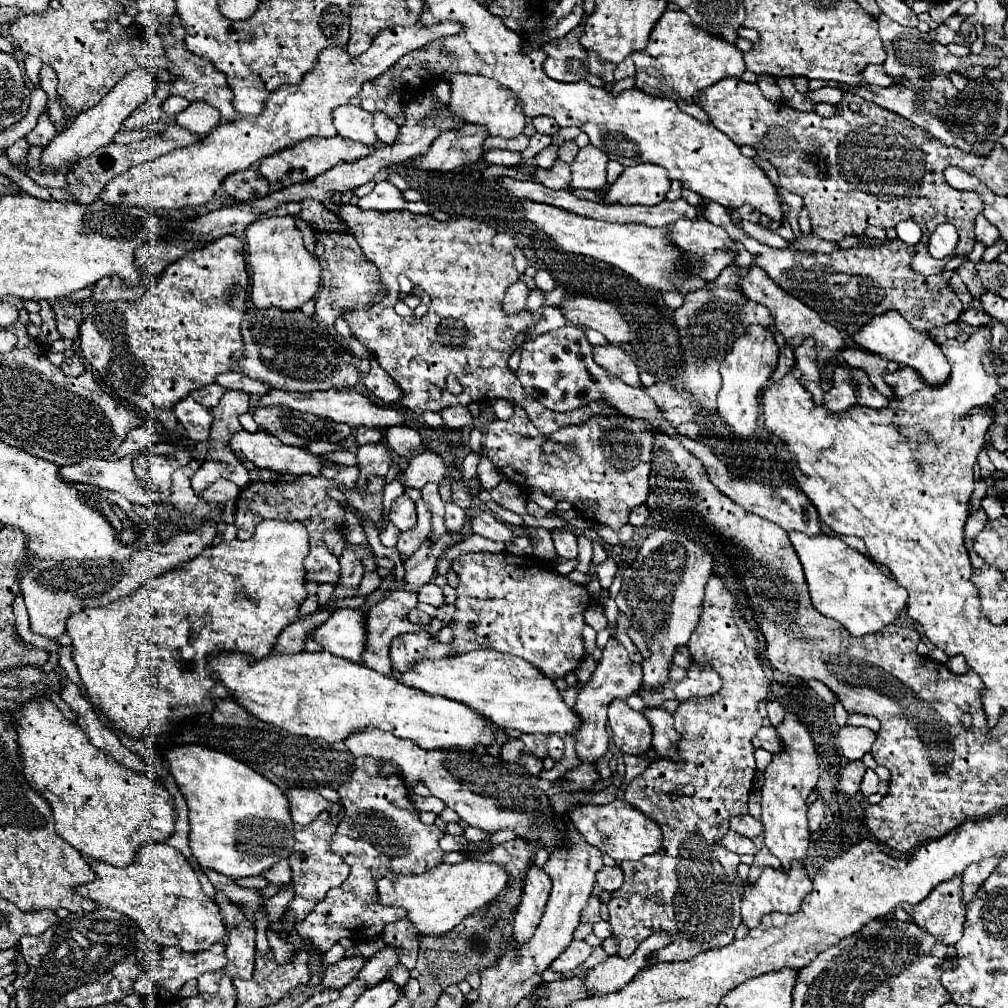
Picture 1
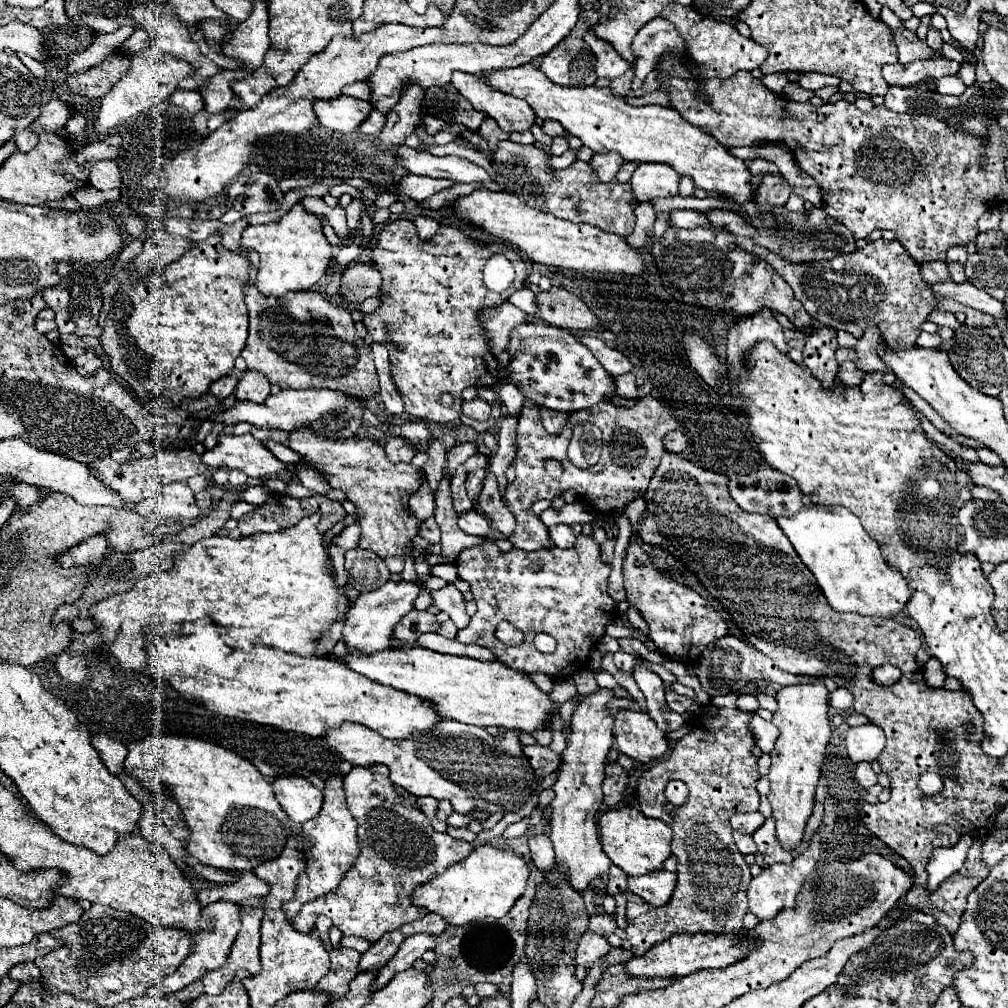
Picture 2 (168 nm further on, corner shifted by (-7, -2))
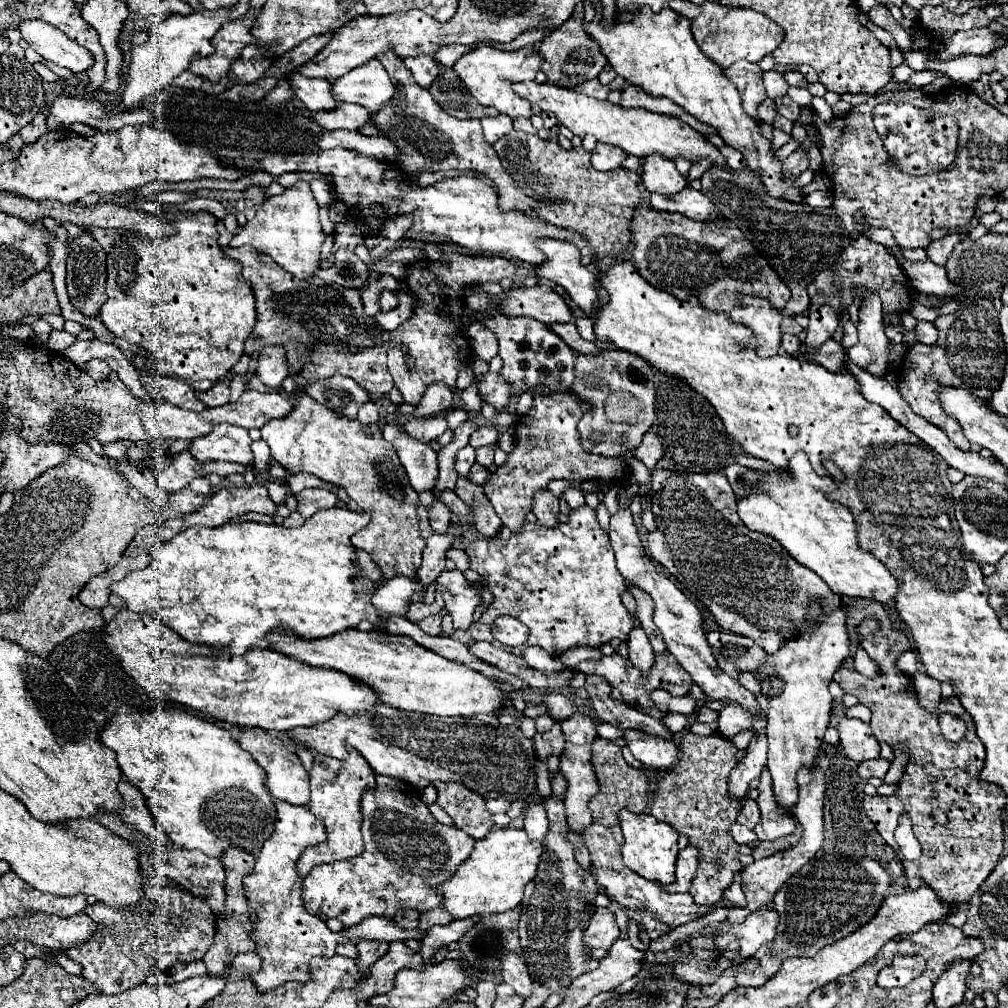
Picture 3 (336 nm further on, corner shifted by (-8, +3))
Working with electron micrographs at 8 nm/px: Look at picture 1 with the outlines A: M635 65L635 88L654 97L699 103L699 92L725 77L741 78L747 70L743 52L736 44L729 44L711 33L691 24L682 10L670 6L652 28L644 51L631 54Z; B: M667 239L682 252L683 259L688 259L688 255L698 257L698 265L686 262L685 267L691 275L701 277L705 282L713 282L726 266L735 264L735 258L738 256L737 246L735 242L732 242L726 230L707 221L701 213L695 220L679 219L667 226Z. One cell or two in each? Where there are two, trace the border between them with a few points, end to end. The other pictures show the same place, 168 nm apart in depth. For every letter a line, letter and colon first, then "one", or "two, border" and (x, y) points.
A: one
B: one

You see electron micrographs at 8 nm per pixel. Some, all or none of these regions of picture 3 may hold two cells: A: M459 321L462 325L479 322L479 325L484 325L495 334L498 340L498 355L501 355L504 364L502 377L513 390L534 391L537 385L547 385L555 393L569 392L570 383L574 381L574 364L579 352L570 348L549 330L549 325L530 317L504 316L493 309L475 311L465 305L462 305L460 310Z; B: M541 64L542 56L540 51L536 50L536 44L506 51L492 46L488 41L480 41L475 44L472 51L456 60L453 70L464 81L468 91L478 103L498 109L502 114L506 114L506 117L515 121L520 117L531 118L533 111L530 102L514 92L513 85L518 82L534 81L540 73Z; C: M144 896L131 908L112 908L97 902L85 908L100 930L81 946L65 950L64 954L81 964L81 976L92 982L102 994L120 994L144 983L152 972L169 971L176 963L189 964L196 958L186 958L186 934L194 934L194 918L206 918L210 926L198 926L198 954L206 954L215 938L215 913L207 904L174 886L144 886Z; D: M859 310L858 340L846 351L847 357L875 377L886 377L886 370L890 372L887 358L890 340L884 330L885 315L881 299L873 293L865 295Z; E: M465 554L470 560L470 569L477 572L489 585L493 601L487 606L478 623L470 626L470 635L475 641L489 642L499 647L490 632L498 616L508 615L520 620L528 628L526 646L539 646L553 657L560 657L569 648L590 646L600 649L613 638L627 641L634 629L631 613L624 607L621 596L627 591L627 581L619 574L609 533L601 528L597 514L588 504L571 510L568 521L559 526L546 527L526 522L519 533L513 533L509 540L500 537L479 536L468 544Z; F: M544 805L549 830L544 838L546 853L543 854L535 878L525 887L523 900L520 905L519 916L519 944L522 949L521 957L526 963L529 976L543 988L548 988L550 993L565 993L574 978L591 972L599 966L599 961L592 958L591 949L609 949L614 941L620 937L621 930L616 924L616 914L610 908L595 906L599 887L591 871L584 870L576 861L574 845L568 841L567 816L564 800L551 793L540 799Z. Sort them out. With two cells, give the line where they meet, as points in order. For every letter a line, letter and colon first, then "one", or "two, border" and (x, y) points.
A: one
B: one
C: one
D: one
E: one
F: two, border (596, 907), (589, 917), (584, 930), (584, 942), (591, 948)

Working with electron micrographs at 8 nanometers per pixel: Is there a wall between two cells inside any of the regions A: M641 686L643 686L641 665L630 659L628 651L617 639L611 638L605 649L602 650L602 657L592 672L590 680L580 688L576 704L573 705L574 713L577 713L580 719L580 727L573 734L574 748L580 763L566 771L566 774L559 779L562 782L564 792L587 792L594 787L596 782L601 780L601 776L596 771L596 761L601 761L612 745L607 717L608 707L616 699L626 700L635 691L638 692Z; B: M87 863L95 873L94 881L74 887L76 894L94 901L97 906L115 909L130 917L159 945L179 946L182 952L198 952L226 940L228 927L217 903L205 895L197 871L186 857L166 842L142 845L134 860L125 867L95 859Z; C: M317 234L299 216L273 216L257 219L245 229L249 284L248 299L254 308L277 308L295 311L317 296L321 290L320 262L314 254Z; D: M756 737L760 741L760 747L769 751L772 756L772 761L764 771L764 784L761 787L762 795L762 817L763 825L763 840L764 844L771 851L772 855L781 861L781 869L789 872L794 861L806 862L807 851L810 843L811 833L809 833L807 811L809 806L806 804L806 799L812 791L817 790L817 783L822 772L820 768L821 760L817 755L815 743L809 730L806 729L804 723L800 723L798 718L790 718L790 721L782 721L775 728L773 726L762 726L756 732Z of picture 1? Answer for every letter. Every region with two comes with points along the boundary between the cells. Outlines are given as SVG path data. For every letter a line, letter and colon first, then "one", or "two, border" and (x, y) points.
A: one
B: one
C: two, border (295, 216), (294, 221), (301, 229), (303, 244), (313, 254)
D: two, border (775, 728), (777, 737), (781, 742), (781, 749), (773, 754)

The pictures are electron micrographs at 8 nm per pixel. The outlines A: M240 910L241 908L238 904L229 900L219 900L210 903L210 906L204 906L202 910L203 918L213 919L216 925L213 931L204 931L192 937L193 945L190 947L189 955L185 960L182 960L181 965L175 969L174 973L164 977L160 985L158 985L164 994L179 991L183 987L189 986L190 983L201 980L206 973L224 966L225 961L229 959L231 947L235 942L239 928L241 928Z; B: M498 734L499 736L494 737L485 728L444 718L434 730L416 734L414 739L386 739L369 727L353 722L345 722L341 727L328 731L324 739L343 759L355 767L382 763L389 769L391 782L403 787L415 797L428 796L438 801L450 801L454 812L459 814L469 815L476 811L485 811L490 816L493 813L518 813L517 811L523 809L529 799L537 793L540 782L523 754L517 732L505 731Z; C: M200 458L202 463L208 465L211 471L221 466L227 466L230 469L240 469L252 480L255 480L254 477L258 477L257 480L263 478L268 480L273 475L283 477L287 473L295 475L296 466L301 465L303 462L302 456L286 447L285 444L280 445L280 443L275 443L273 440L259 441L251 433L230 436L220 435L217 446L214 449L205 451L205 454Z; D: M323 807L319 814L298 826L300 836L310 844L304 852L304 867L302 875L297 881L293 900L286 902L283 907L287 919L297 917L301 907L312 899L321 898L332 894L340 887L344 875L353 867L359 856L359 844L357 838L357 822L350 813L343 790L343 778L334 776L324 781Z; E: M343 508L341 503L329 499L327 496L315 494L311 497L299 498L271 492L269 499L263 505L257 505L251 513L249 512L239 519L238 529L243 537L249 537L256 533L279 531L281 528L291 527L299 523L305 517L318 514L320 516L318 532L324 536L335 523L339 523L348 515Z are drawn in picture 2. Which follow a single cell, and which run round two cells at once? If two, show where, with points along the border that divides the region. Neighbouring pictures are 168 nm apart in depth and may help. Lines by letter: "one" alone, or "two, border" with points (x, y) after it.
A: one
B: one
C: two, border (264, 441), (264, 444), (280, 460), (295, 466)
D: one
E: one

